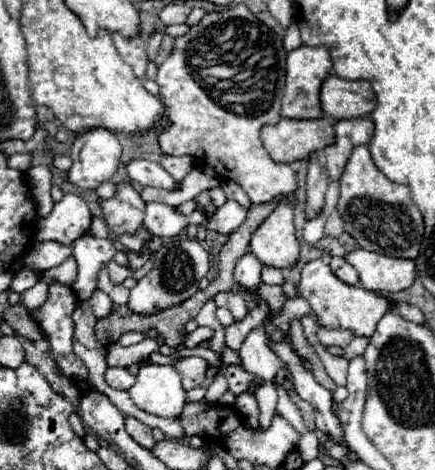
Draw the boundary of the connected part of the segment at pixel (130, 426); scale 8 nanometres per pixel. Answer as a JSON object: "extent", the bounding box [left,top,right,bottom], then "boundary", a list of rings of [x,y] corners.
{"extent":[125,418,155,450],"boundary":[[[127,418],[125,420],[125,428],[127,428],[127,434],[137,442],[141,444],[143,448],[151,450],[151,446],[155,446],[155,438],[151,434],[151,428],[145,426],[143,422],[139,422],[137,418]]]}

